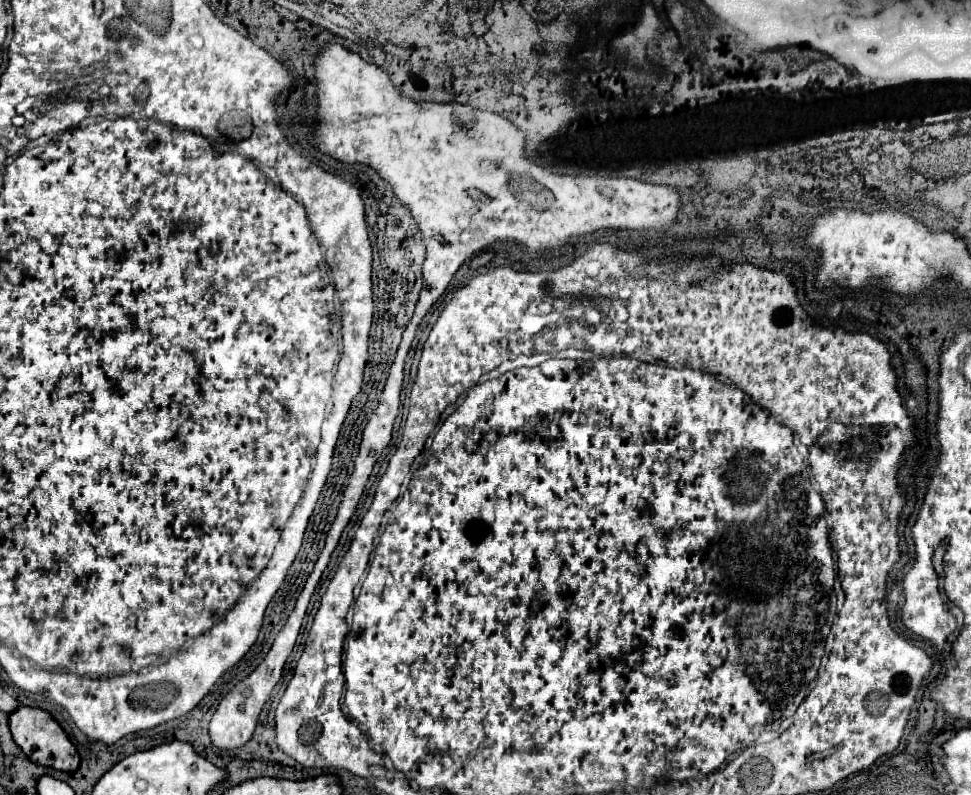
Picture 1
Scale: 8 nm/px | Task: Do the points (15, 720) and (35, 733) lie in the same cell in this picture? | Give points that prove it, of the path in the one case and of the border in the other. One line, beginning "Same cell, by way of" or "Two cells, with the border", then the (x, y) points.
Same cell, by way of (14, 729)

